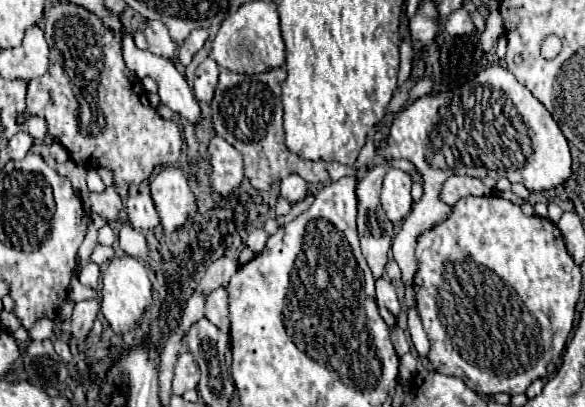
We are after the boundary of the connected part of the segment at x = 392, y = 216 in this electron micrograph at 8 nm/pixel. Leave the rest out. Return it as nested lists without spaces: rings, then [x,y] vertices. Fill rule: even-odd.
[[[389,168],[383,190],[381,190],[381,206],[391,222],[403,220],[411,212],[411,176],[403,170]]]

